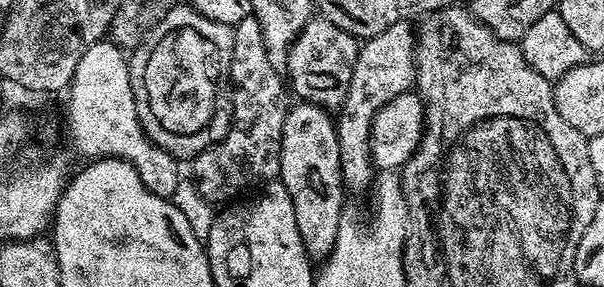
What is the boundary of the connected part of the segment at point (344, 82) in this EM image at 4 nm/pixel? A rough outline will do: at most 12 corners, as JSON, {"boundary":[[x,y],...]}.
{"boundary":[[313,17],[288,50],[297,100],[338,109],[361,44]]}

